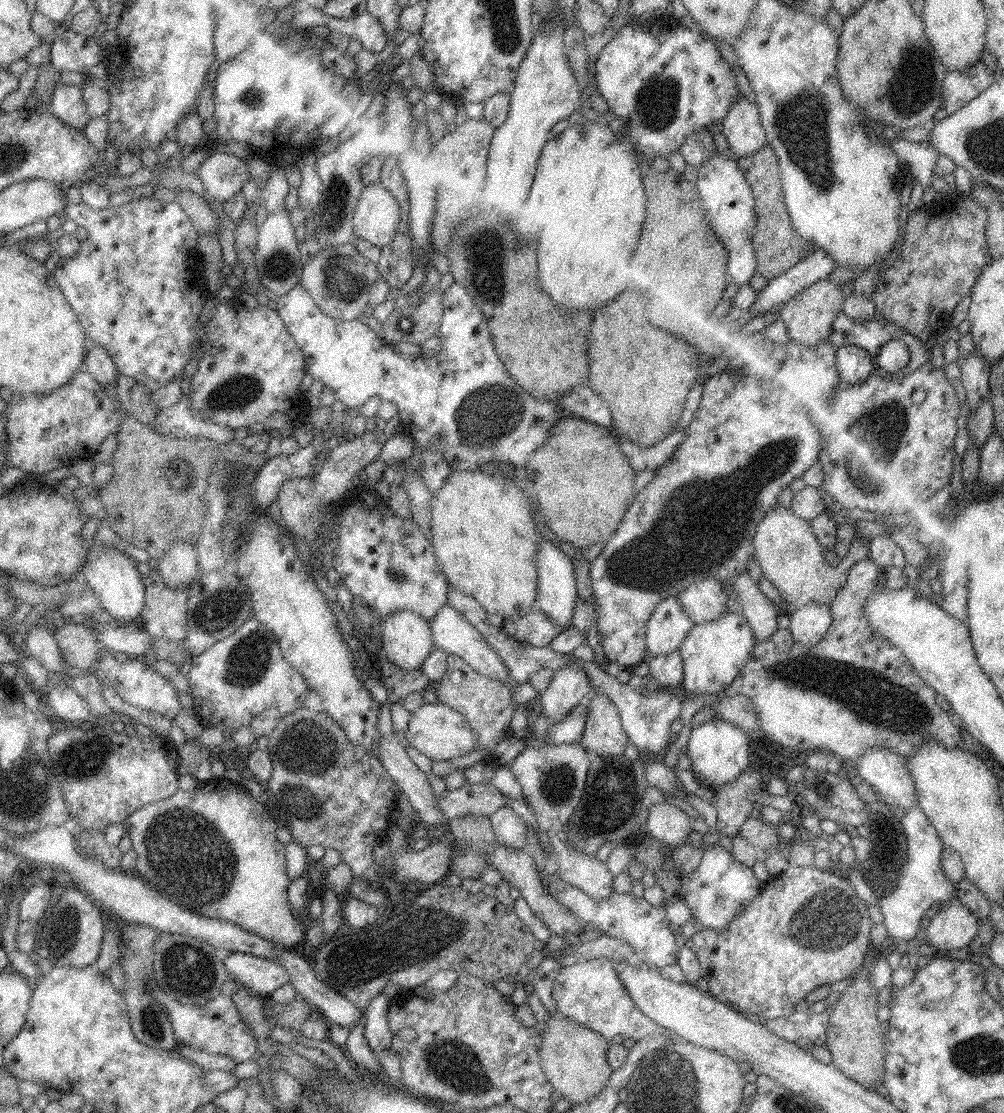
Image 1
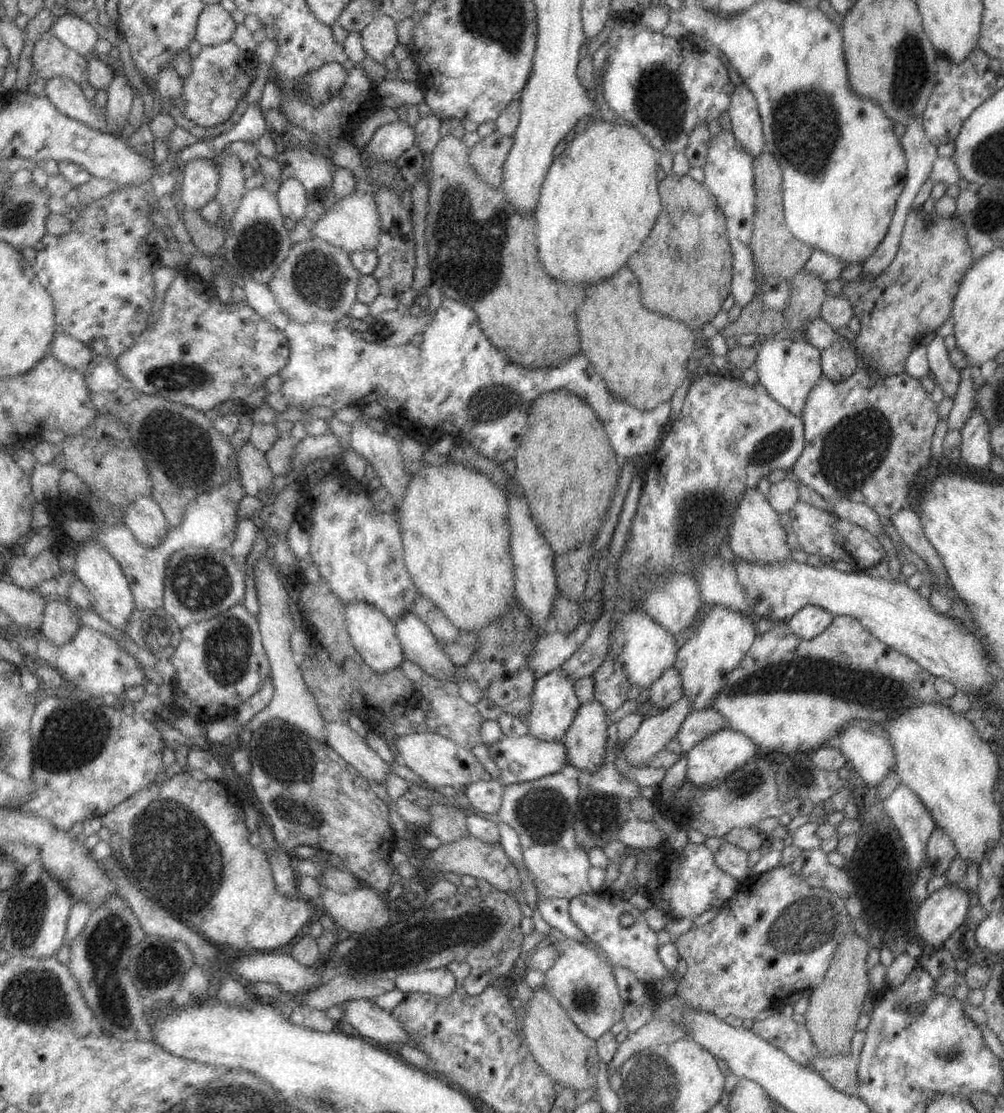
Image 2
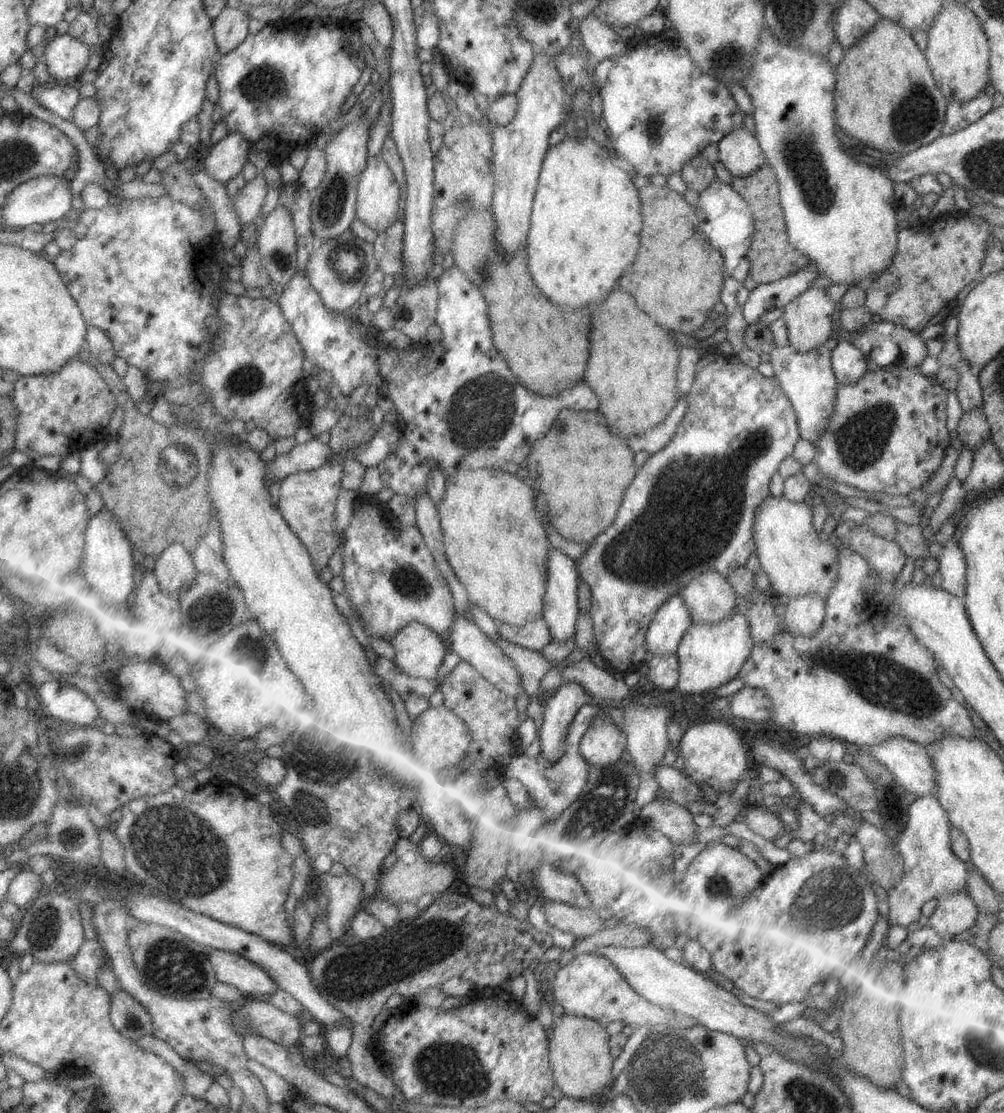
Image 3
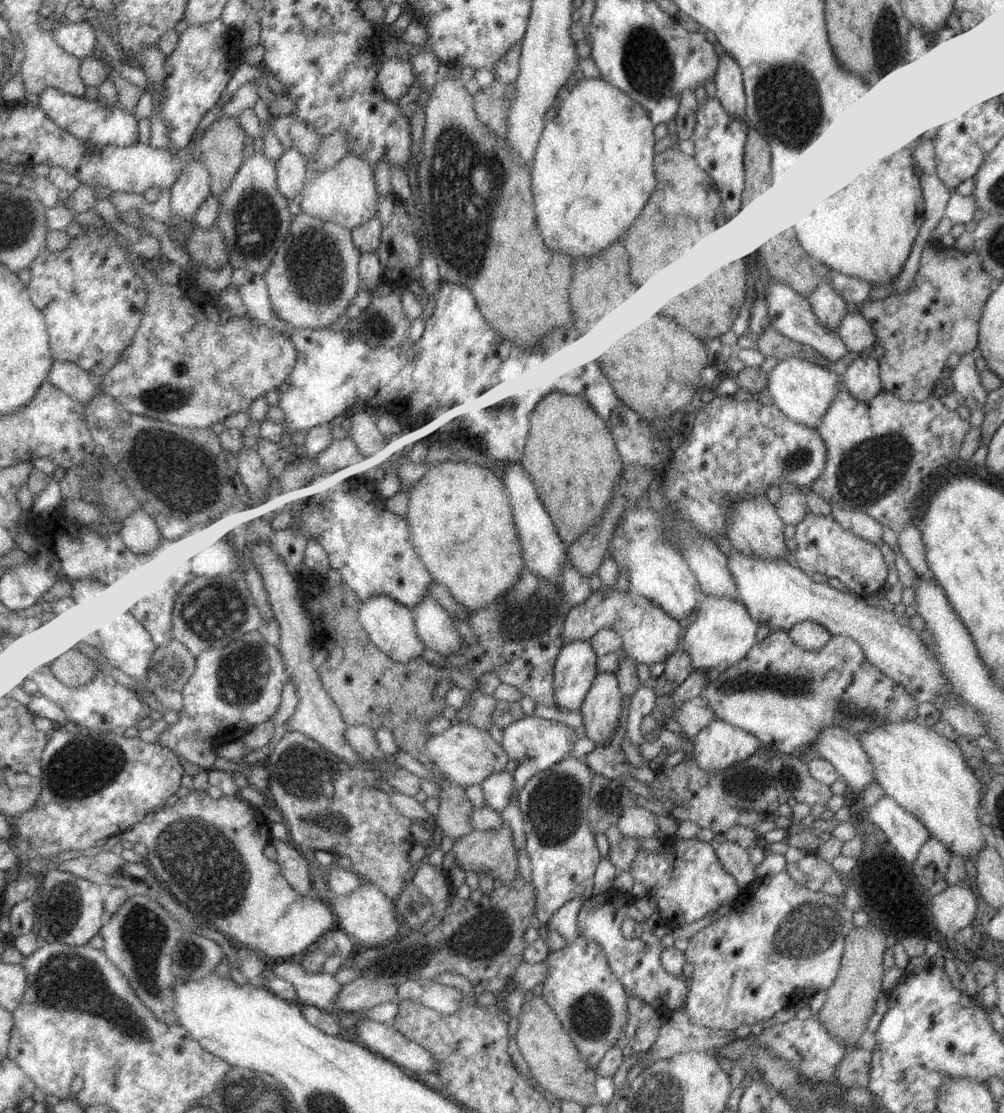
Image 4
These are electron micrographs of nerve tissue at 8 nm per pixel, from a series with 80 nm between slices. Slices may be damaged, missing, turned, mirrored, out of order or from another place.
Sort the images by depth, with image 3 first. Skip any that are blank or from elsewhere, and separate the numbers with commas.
3, 1, 2, 4

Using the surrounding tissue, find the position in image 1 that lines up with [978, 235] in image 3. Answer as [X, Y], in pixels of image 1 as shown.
[983, 225]

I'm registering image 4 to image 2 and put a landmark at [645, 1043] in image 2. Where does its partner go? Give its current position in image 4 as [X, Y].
[653, 1060]

